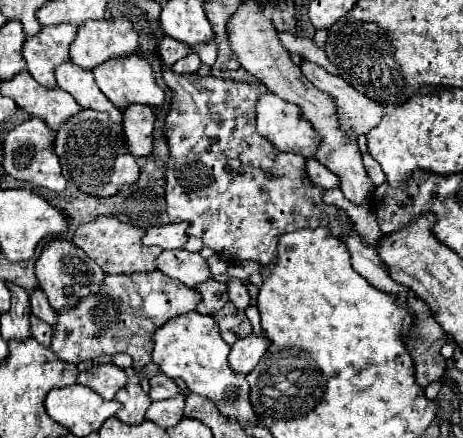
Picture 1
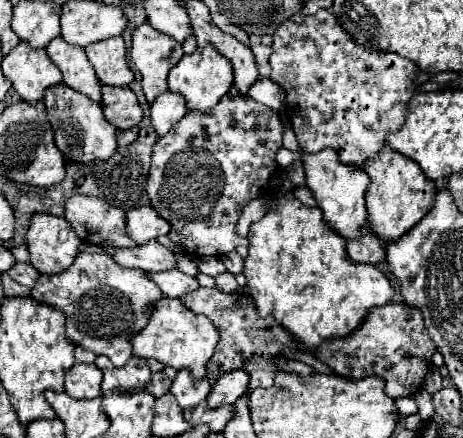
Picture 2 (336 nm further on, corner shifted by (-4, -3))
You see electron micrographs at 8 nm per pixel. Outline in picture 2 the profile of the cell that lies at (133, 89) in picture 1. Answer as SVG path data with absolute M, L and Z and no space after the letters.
M121 36L103 40L99 44L91 44L85 48L87 58L105 86L129 86L135 76L127 64L127 48Z

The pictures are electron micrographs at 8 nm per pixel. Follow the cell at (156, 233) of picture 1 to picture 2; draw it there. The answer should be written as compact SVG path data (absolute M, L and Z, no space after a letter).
M151 206L133 208L127 212L127 234L137 244L145 244L171 232L171 224L163 220Z

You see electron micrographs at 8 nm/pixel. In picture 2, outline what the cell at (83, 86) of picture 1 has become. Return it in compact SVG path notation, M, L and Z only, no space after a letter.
M55 38L45 50L51 62L63 72L65 86L89 96L95 102L101 102L101 84L99 80L95 80L83 48L69 46L63 38Z

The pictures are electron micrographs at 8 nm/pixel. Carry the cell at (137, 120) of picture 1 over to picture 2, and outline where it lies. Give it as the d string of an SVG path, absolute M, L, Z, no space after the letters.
M103 88L105 118L121 130L135 128L143 120L143 110L131 88Z

